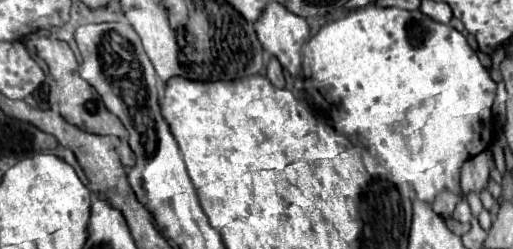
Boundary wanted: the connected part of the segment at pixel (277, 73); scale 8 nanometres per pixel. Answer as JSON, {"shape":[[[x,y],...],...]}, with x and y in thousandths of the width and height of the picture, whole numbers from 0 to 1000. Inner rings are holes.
{"shape":[[[538,229],[522,253],[519,285],[522,285],[522,317],[530,325],[534,349],[554,349],[558,341],[558,325],[554,325],[554,277],[550,277],[550,261],[546,261],[546,245]]]}

